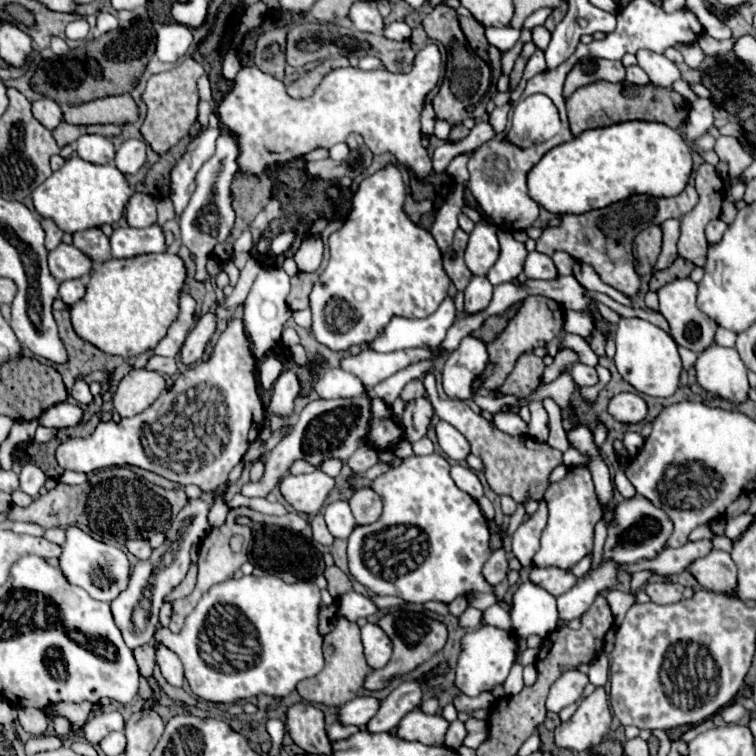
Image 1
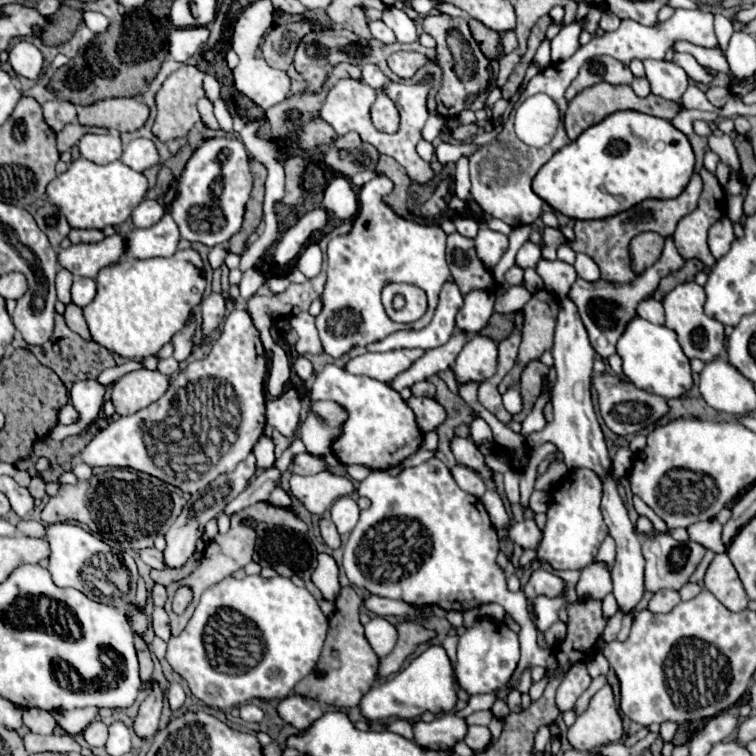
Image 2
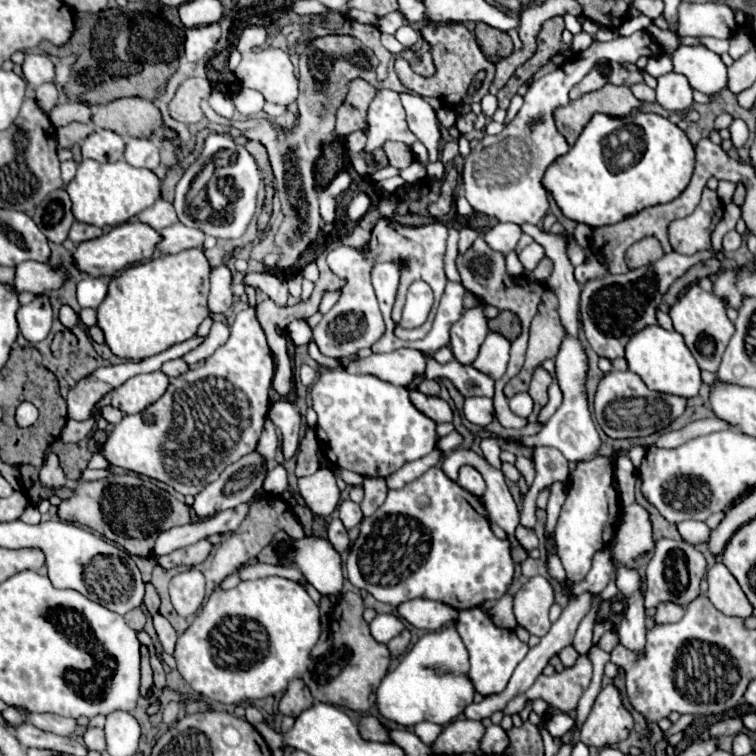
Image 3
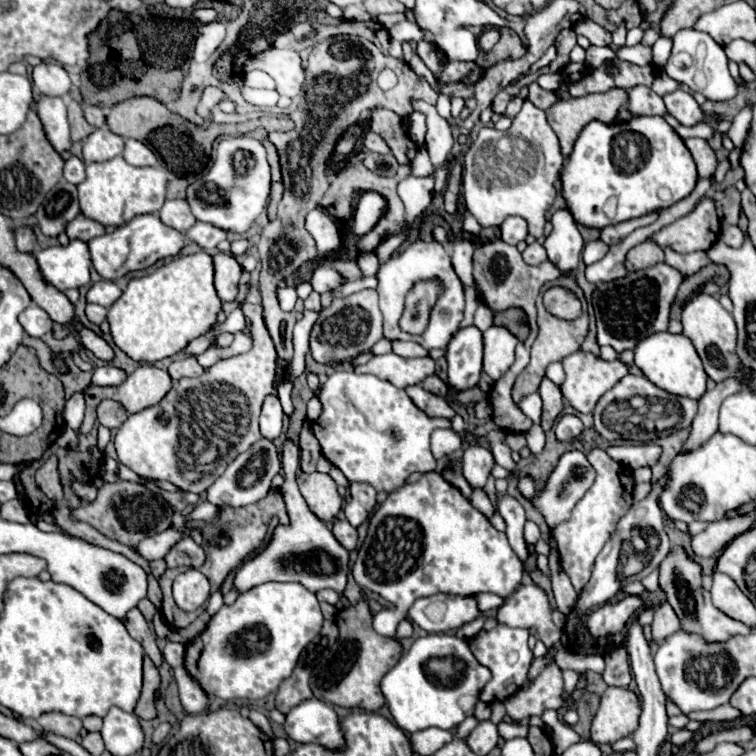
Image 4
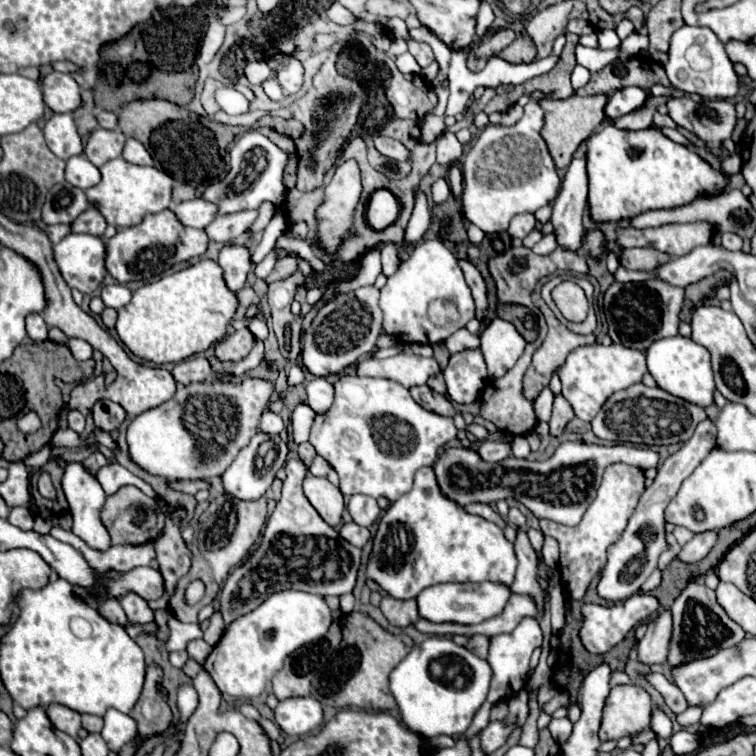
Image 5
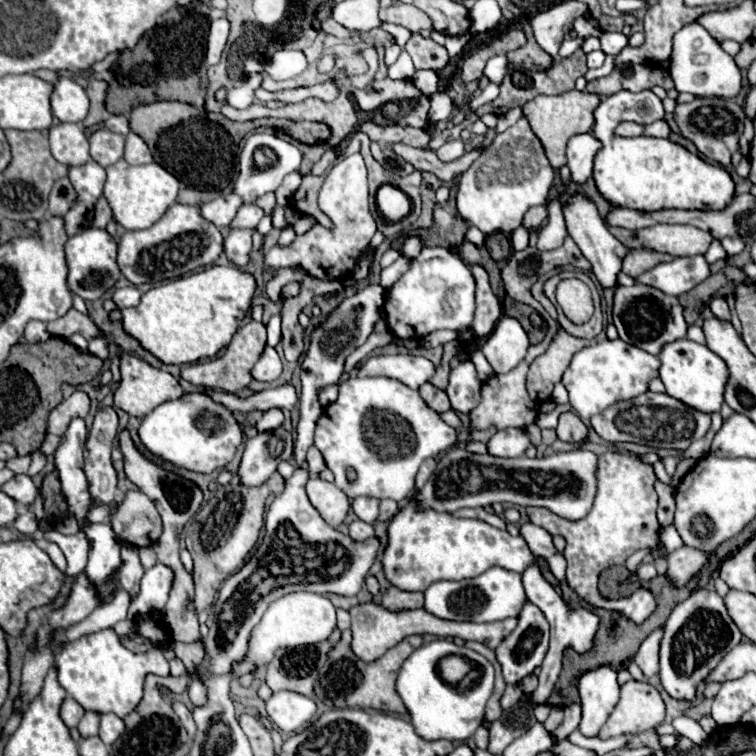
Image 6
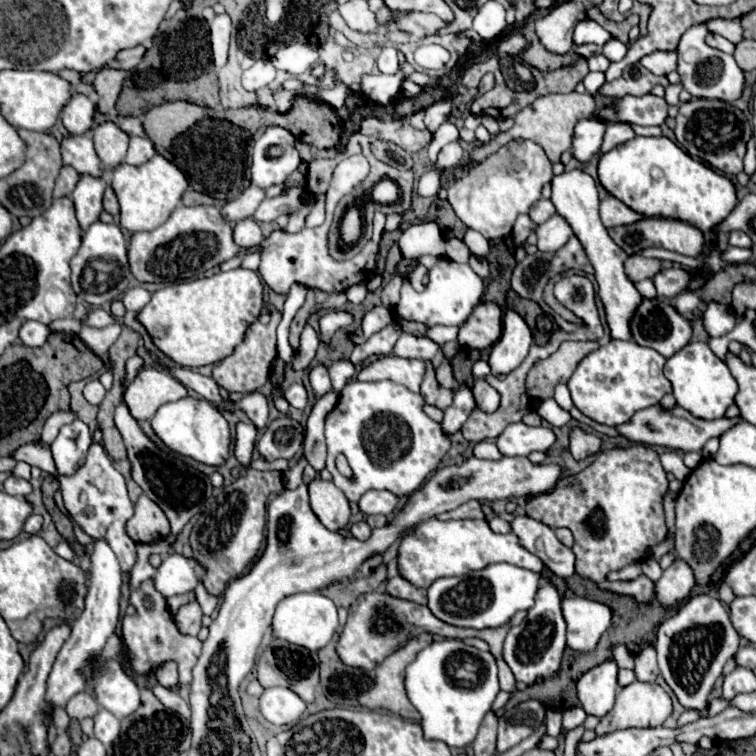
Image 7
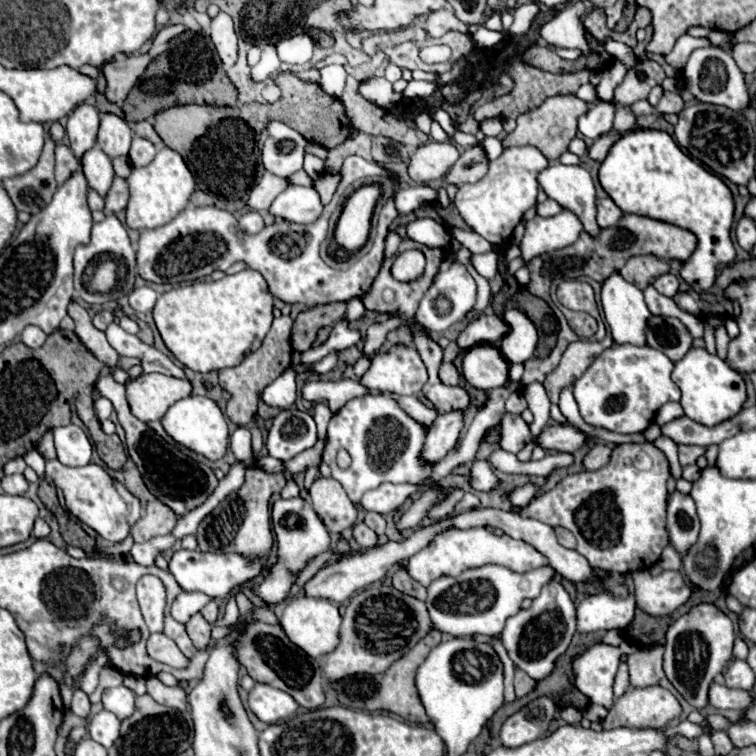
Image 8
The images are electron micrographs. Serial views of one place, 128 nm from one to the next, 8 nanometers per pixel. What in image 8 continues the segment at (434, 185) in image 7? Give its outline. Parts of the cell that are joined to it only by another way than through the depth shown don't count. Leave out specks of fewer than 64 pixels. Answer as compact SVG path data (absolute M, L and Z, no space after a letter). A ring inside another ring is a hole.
M414 186L414 188L400 190L396 194L398 214L408 214L408 212L420 208L426 202L432 202L434 196L436 196L436 192L432 188L428 188L428 186Z

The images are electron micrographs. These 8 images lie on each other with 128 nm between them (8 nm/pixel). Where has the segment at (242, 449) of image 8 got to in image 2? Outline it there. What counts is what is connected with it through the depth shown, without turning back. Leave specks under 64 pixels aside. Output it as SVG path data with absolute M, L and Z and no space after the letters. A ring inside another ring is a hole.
M262 436L252 452L256 456L258 468L272 468L276 456L274 456L274 440L270 436Z

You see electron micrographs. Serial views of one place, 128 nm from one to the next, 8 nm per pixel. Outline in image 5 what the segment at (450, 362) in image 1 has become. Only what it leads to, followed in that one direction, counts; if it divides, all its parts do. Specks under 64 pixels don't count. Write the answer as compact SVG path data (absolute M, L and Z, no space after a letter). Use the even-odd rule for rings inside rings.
M494 318L480 334L480 340L480 352L492 378L504 376L504 372L508 372L516 364L526 348L522 334L514 328L512 322L506 322L502 318Z

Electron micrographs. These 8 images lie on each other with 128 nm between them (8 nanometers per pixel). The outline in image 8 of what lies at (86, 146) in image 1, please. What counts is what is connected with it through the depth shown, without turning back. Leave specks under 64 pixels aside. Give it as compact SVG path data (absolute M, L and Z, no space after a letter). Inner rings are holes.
M100 114L100 132L98 132L98 146L110 156L126 156L130 150L132 130L128 122L116 114Z

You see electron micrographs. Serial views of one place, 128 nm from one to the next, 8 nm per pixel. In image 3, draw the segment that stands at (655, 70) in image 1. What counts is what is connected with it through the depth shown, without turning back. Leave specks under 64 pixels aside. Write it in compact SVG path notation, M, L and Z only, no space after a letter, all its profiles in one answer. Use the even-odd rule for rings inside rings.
M670 72L658 78L656 102L670 112L686 112L692 106L692 88L686 76Z

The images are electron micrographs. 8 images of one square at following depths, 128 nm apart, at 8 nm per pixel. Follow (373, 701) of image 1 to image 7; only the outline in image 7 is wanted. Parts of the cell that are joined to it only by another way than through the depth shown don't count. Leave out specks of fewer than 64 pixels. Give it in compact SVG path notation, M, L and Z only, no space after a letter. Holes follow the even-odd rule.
M450 638L432 642L424 650L420 650L416 660L406 668L406 692L410 702L422 716L424 738L442 740L450 748L464 748L476 738L482 718L492 708L492 702L500 692L498 666L490 652L468 646L462 640ZM456 658L466 658L466 662L462 662L462 666L454 674L448 674L446 664Z

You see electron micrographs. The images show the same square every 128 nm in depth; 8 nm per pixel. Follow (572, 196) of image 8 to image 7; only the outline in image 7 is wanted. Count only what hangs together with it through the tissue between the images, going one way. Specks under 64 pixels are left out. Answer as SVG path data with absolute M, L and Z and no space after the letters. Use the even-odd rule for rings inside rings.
M570 170L570 172L562 172L562 174L554 176L552 178L552 204L556 206L556 212L568 220L568 224L572 226L574 234L582 242L582 246L596 270L594 276L596 276L596 282L600 288L598 296L604 304L606 322L610 326L612 338L632 340L630 322L632 322L632 316L636 314L636 308L640 306L642 296L624 274L622 264L626 260L626 252L614 244L614 240L608 236L608 230L600 222L600 216L598 216L600 200L598 200L598 190L596 190L592 176L586 174L584 170Z

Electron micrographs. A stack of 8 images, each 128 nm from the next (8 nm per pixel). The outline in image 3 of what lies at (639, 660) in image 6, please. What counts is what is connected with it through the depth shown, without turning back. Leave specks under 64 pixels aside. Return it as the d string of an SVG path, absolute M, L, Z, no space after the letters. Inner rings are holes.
M660 602L656 606L656 624L670 624L670 622L676 622L680 620L680 616L684 616L684 608L678 606L678 604L672 604L672 602Z

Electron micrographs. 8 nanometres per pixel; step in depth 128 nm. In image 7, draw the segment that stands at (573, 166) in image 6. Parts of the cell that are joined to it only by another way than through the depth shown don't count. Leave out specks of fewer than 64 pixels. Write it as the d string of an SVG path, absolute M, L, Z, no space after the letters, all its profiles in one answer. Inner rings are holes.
M590 116L584 118L576 124L576 132L574 132L574 142L572 142L572 154L580 160L586 162L590 160L602 144L602 136L606 130L608 122L600 120L598 116Z

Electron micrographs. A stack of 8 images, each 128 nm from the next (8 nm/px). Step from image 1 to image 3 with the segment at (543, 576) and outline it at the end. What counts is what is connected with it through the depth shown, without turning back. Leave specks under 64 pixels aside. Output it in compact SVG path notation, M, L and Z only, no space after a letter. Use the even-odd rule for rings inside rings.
M530 578L516 594L514 594L514 616L518 626L526 628L534 636L546 636L552 626L548 618L548 610L554 604L554 588L542 578Z

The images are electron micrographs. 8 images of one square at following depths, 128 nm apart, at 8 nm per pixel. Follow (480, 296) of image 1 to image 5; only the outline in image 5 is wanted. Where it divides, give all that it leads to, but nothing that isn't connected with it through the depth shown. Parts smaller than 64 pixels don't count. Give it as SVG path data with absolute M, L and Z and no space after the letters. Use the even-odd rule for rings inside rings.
M464 350L450 356L444 370L448 396L458 404L472 404L488 384L484 358L478 350Z

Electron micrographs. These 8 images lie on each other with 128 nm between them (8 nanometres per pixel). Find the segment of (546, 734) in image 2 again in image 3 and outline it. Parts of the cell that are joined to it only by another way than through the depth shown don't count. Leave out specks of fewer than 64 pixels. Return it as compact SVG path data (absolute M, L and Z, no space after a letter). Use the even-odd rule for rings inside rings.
M552 714L546 720L546 728L554 738L564 736L572 726L574 726L574 718L568 714Z

